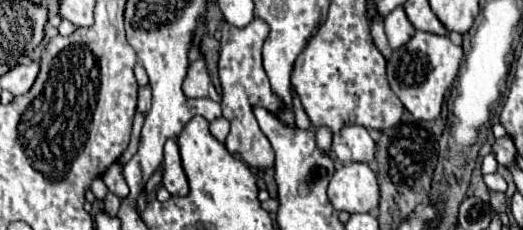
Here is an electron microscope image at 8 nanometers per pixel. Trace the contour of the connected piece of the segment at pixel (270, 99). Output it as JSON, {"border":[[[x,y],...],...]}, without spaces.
{"border":[[[255,17],[253,23],[249,23],[249,27],[237,29],[237,27],[229,27],[229,23],[223,23],[221,31],[223,31],[221,49],[219,49],[221,107],[223,107],[223,117],[231,123],[231,131],[225,139],[225,147],[229,149],[229,153],[239,155],[249,167],[263,171],[267,167],[273,167],[275,155],[273,155],[271,143],[267,141],[267,137],[257,125],[253,109],[263,107],[269,113],[277,115],[285,107],[283,101],[271,91],[267,73],[261,63],[261,47],[269,35],[269,25],[263,19]]]}

